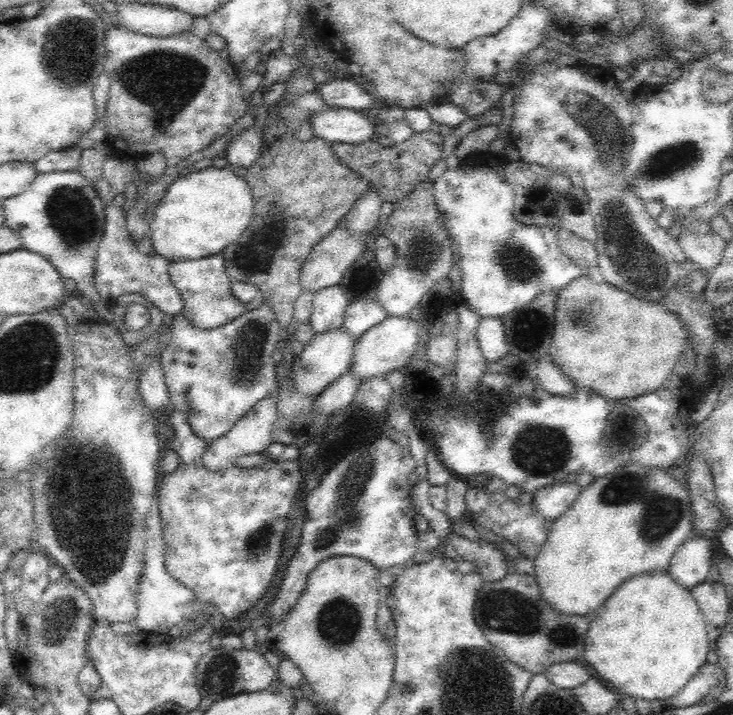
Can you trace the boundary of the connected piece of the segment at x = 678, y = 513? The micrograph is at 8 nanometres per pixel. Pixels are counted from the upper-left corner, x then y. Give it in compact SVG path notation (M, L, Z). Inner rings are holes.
M626 464L602 478L596 478L590 486L583 486L563 516L554 519L546 542L533 560L534 575L542 600L564 614L594 614L626 580L650 572L668 570L674 553L694 536L693 520L691 506L684 502L682 484L668 484L666 470L641 464Z

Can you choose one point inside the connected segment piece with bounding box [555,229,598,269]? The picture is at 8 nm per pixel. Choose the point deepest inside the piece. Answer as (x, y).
(583, 253)

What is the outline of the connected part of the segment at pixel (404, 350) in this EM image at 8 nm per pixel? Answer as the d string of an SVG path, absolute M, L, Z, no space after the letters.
M387 316L356 339L350 360L350 373L361 383L372 378L382 378L394 370L402 370L402 366L415 356L417 334L417 322L409 316Z

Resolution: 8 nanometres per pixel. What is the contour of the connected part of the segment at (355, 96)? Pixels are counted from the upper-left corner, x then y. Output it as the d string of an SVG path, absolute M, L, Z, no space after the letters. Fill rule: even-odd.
M332 78L323 83L317 90L323 102L331 107L351 108L368 113L376 104L373 95L369 94L354 79Z

